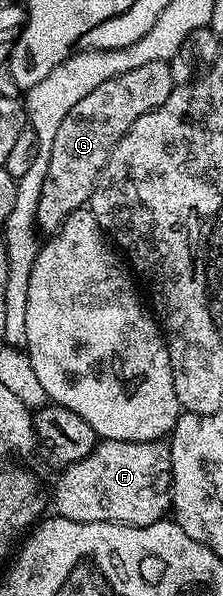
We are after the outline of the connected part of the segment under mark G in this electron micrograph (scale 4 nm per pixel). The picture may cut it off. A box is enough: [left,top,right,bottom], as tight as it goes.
[37,62,174,233]

